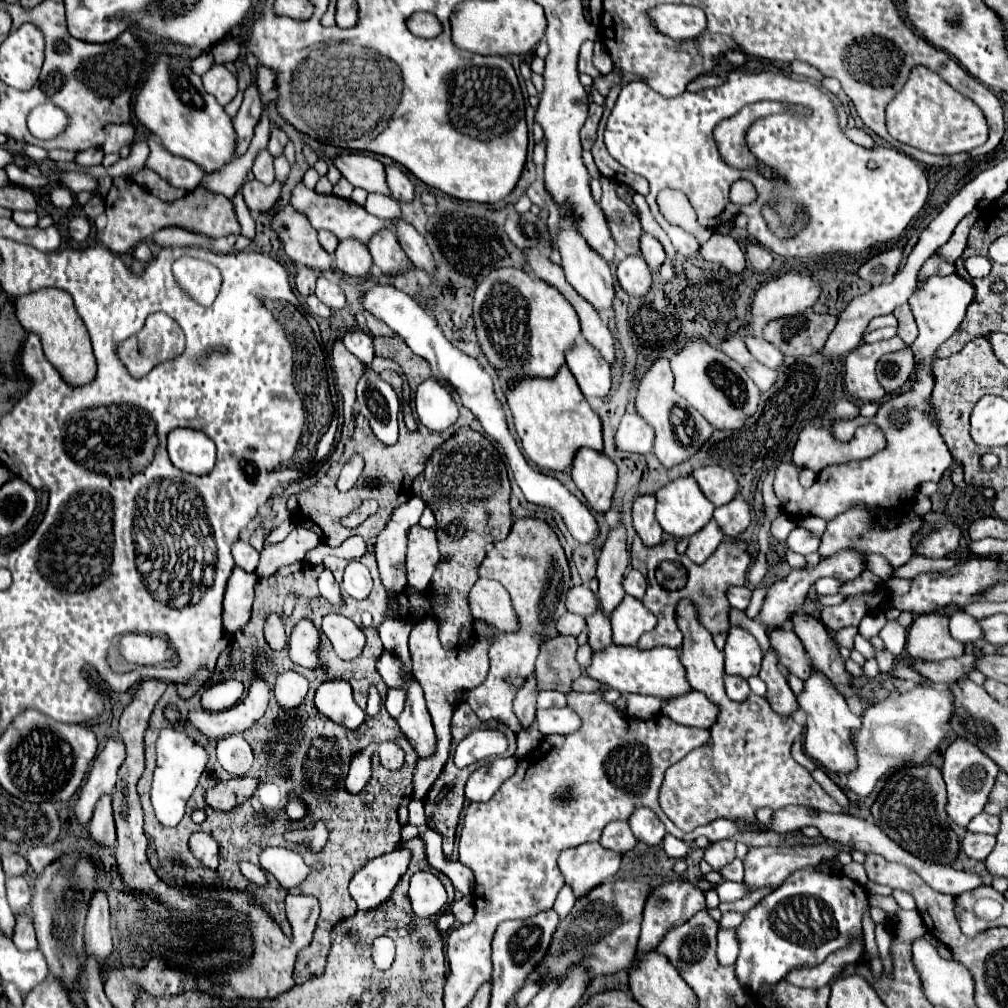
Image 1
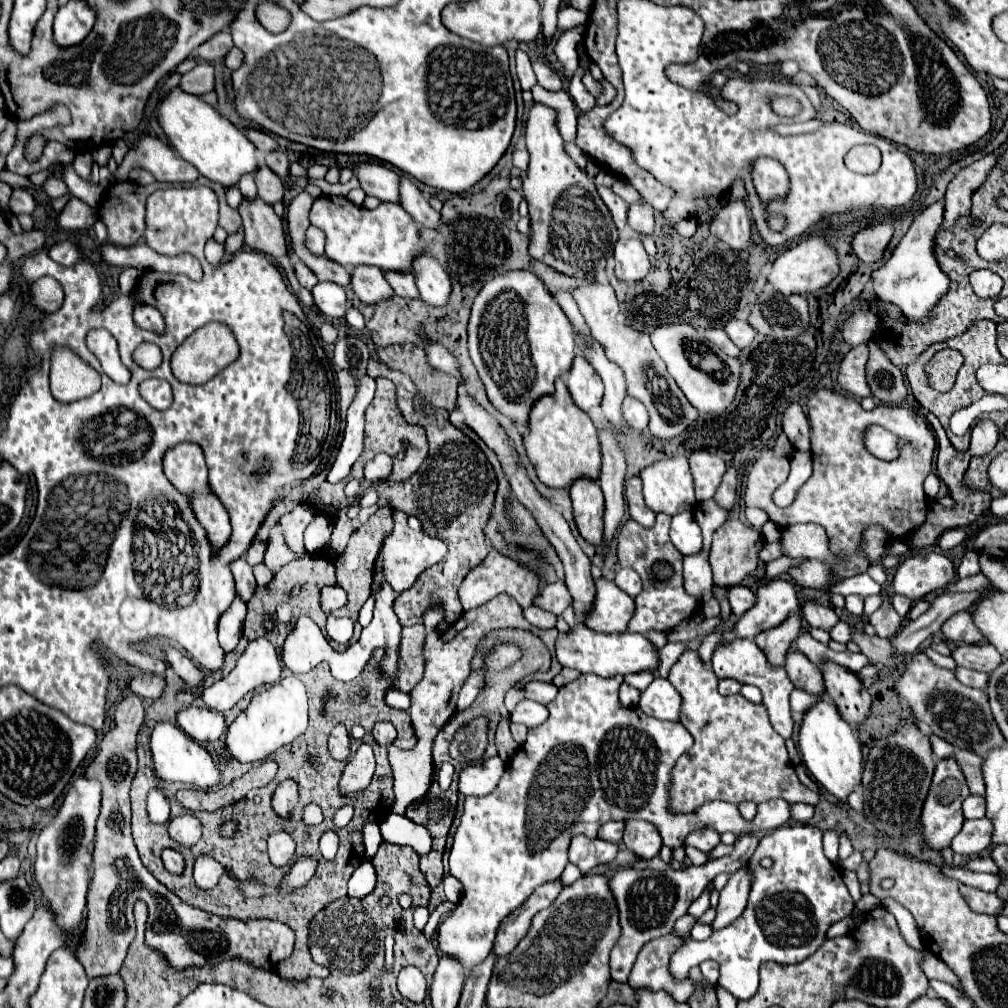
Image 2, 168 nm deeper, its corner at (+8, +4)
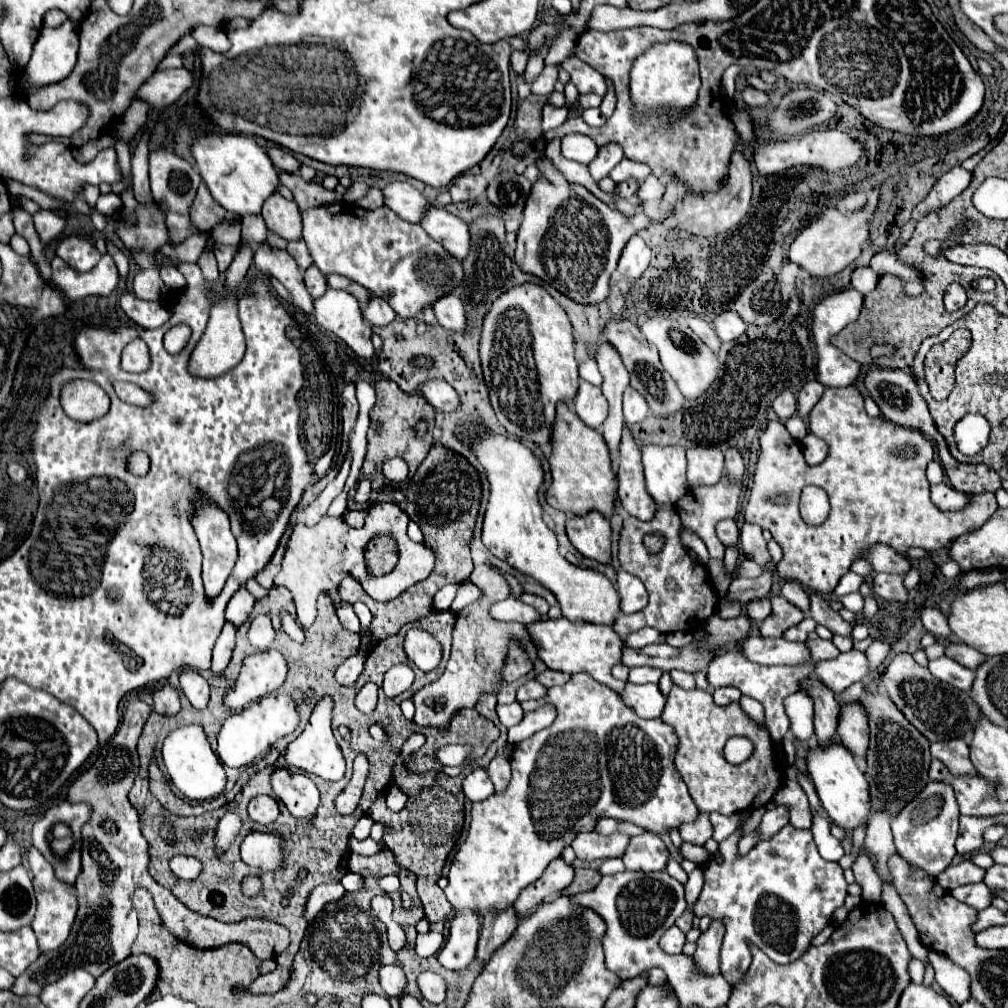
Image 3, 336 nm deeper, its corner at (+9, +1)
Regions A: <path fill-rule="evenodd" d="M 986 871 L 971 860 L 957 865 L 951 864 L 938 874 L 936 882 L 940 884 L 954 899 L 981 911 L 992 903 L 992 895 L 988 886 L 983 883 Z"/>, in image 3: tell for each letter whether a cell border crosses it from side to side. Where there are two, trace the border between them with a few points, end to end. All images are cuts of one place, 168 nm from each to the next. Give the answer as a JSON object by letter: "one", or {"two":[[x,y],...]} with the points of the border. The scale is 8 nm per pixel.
{"A":{"two":[[982,882],[961,884],[950,892]]}}

